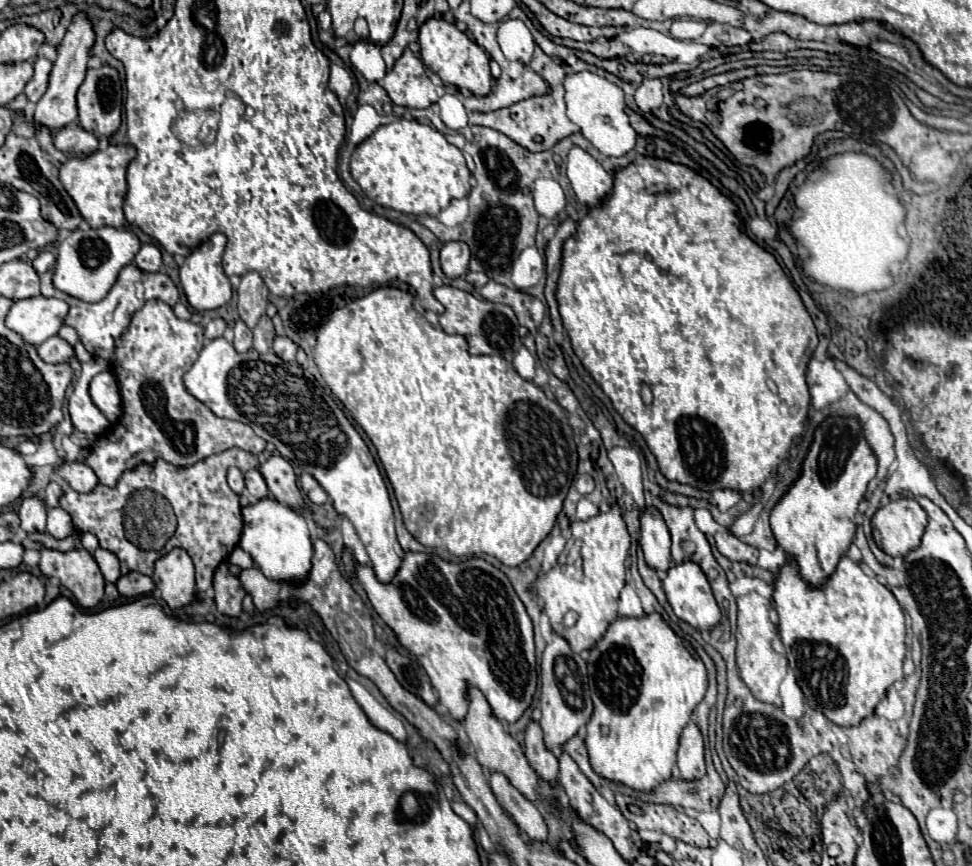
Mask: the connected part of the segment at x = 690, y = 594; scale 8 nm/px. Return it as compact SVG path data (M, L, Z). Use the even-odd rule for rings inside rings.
M687 561L687 563L681 563L681 565L673 565L669 571L667 571L667 577L663 581L663 589L665 589L665 595L667 595L667 601L669 605L673 607L673 613L689 623L693 629L697 631L711 631L719 621L721 621L721 611L717 607L717 601L711 593L711 587L701 571L701 567L693 561Z

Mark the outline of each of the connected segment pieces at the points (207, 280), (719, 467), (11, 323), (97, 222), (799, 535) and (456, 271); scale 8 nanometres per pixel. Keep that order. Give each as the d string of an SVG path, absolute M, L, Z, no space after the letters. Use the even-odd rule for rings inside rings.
M223 233L211 235L205 243L201 243L197 249L191 251L191 255L185 259L185 265L179 269L179 277L181 277L185 297L195 311L217 309L217 307L225 305L233 295L231 283L229 283L229 279L227 279L227 275L223 273L223 267L221 267L225 243L227 243L227 237Z
M639 155L635 163L615 173L615 185L611 195L605 199L601 207L587 211L585 219L579 221L577 225L577 233L565 243L563 265L557 283L557 303L565 331L571 337L575 355L581 359L583 367L603 389L603 393L611 399L615 411L625 419L625 423L629 423L633 429L637 429L643 435L649 451L657 459L659 471L665 475L667 481L685 483L709 493L717 489L753 493L755 487L761 487L787 459L793 439L801 437L811 405L805 371L817 347L815 325L799 293L793 289L793 285L789 283L787 275L783 273L775 257L763 247L759 247L741 229L741 221L737 217L737 205L729 197L725 197L717 187L713 187L707 179L693 173L685 165ZM627 251L635 253L633 255L635 259L631 263L625 263L621 257ZM643 383L647 383L653 391L651 405L645 405L641 401Z
M43 295L35 299L21 299L19 303L13 303L5 325L19 333L25 343L31 343L37 347L51 335L59 331L63 325L63 319L67 315L69 305L61 299L47 299Z
M113 145L113 155L109 155L107 151L95 151L89 157L79 157L79 159L71 157L63 163L59 171L59 179L65 191L79 207L83 221L87 221L91 227L125 225L125 215L123 215L123 199L127 193L125 173L127 173L127 165L133 159L135 159L135 149L131 145Z
M827 417L815 431L815 441L803 461L801 477L793 483L793 487L779 499L775 509L771 511L771 531L777 545L785 551L787 559L795 563L801 579L811 587L821 587L823 581L835 571L841 557L847 553L853 537L855 537L855 513L859 501L865 497L869 481L875 477L877 459L869 449L861 425L857 419L843 417Z
M463 241L445 243L441 249L441 269L449 279L463 277L469 265L469 247Z

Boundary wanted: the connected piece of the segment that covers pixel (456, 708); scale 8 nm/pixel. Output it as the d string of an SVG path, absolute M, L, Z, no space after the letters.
M405 553L401 569L391 583L379 583L371 567L361 565L357 565L357 577L377 615L393 629L399 643L415 655L429 675L429 681L435 687L441 705L447 707L453 723L465 719L469 707L467 691L471 687L483 693L491 713L499 721L515 723L529 709L537 689L533 625L505 573L479 557L463 563L449 563L429 553Z

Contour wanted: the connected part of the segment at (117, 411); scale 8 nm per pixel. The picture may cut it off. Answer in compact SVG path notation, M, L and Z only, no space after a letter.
M103 371L91 381L91 399L107 415L109 421L115 421L121 415L121 395L117 379L111 371Z

